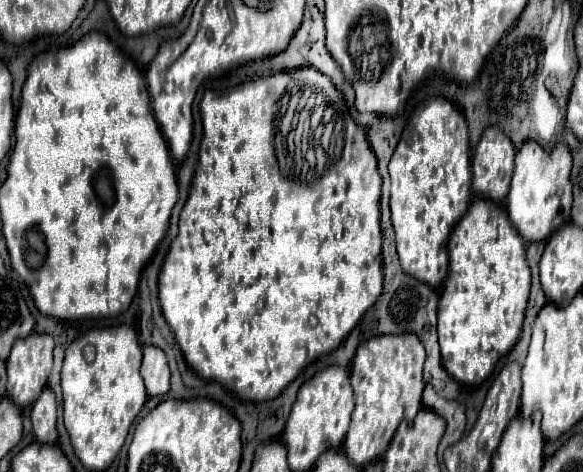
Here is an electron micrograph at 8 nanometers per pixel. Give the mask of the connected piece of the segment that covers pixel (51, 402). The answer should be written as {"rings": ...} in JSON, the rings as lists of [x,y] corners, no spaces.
{"rings":[[[46,386],[38,400],[32,406],[32,428],[36,434],[36,440],[42,444],[54,444],[58,438],[56,432],[56,412],[58,412],[58,402],[54,392]]]}

